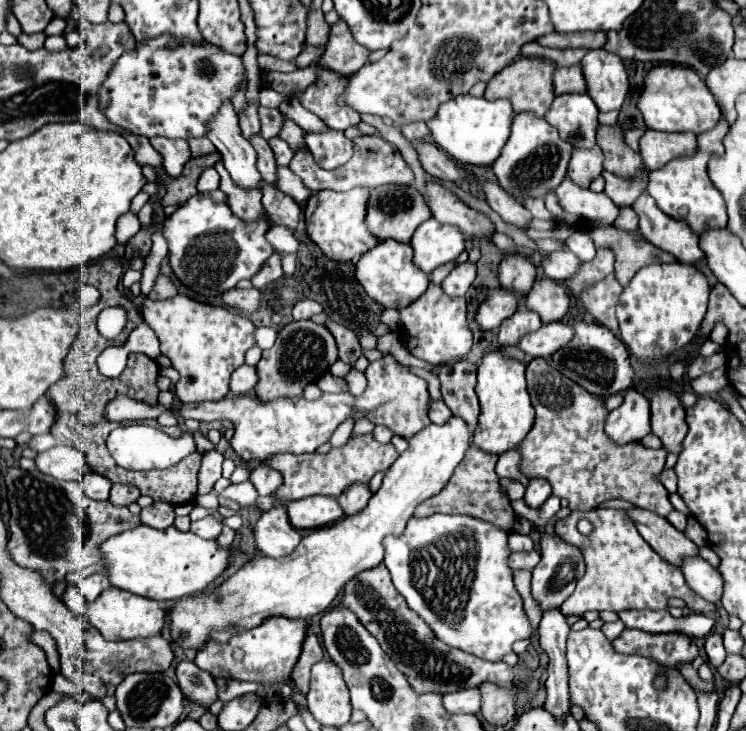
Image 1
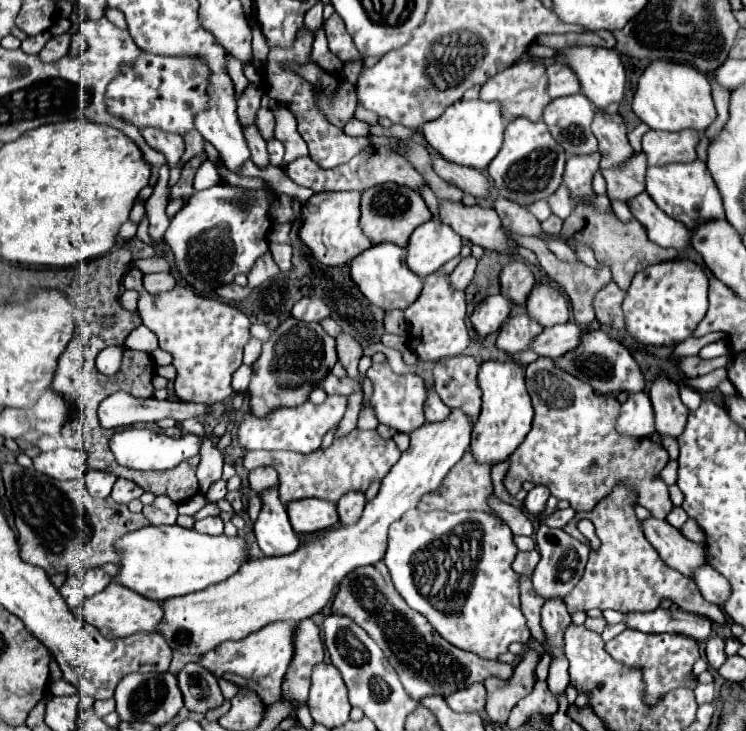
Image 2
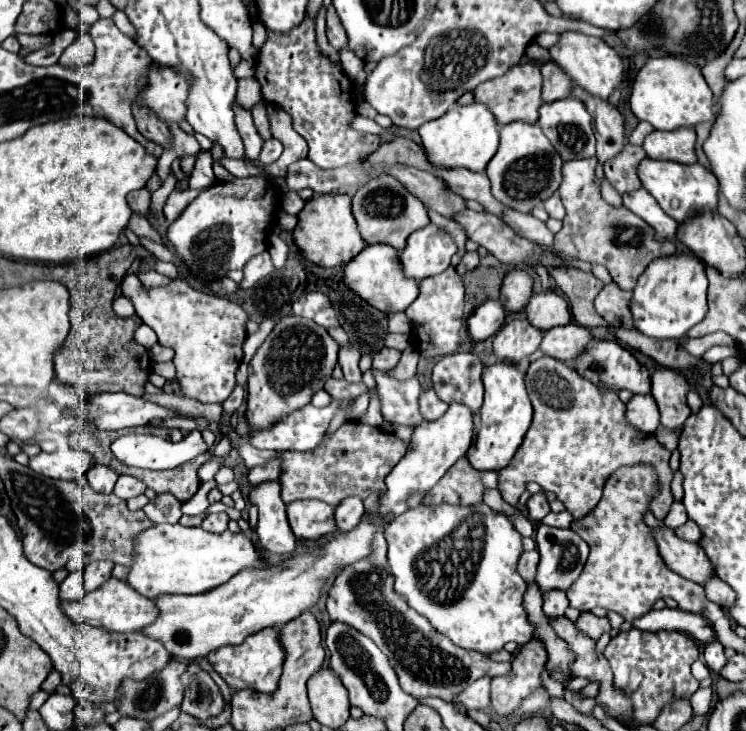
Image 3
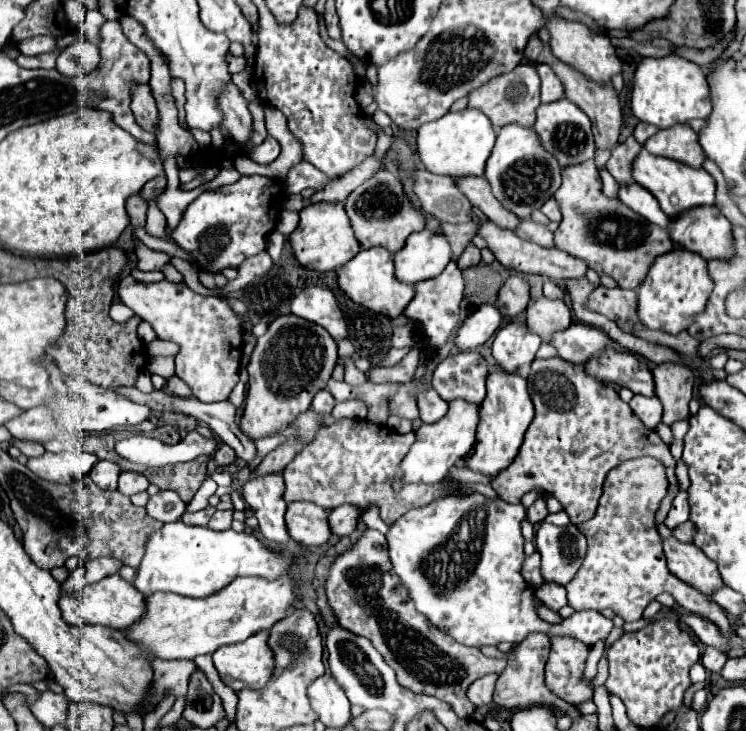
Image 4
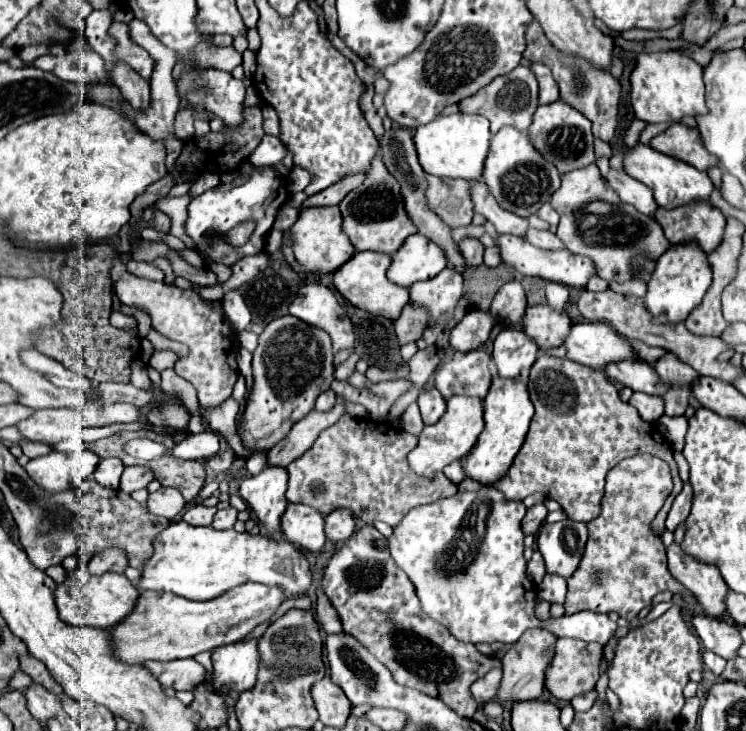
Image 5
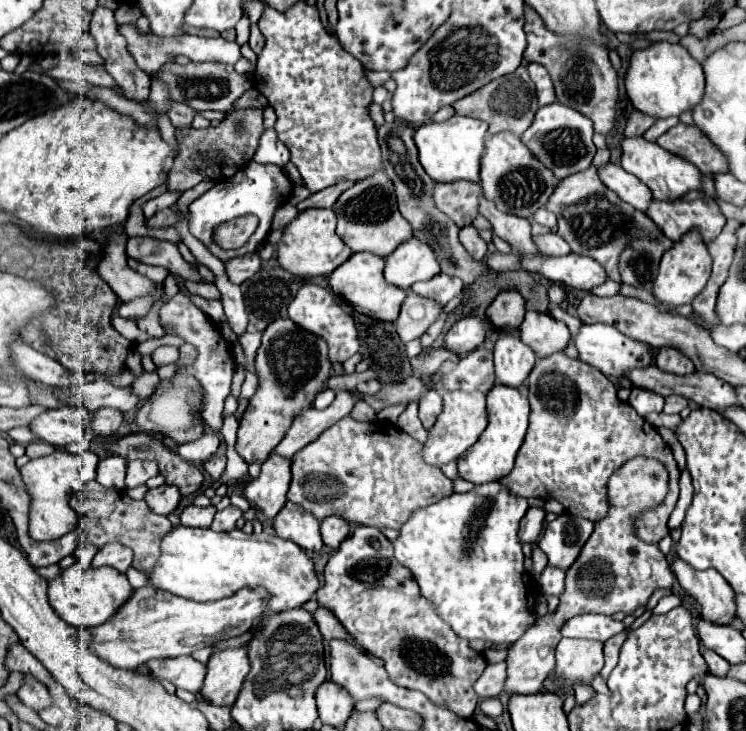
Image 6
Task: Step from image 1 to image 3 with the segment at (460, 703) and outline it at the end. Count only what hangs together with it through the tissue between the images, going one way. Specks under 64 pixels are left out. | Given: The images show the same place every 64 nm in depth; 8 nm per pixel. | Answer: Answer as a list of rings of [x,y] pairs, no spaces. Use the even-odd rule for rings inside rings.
[[[484,676],[480,680],[476,680],[474,684],[470,684],[460,696],[458,700],[462,704],[466,704],[468,710],[482,710],[490,706],[490,676]]]

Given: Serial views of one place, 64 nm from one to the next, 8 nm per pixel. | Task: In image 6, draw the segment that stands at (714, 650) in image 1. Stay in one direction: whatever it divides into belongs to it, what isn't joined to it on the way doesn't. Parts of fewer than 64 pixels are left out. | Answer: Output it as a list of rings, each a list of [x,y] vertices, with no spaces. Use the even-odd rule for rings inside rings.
[[[704,650],[702,656],[704,656],[706,664],[708,664],[708,672],[712,672],[714,676],[726,676],[726,672],[730,670],[730,664],[724,658],[720,658],[716,652]]]

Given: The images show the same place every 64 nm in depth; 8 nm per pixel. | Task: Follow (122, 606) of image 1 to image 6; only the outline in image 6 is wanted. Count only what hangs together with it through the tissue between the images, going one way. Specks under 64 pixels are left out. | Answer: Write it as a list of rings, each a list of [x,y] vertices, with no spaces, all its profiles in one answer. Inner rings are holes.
[[[72,566],[62,568],[60,574],[52,580],[48,580],[48,602],[56,610],[56,614],[80,628],[88,630],[98,624],[104,624],[132,594],[132,586],[128,578],[122,572],[116,572],[116,568],[88,568],[86,572],[72,570]]]

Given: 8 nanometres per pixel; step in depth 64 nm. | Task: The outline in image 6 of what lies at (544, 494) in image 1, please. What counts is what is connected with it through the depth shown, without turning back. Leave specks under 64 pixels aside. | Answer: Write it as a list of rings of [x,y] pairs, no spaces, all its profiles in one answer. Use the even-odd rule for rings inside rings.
[[[530,508],[526,512],[524,520],[520,522],[520,530],[518,530],[522,544],[534,544],[540,538],[540,532],[544,526],[544,516],[546,516],[546,512],[542,508]]]

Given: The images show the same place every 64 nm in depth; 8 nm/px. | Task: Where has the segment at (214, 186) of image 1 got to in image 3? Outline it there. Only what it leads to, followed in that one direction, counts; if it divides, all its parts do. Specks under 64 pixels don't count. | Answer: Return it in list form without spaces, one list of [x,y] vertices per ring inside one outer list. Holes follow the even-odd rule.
[[[200,151],[197,154],[197,160],[190,176],[189,189],[202,189],[202,186],[208,186],[216,180],[213,172],[213,158],[210,152]]]

